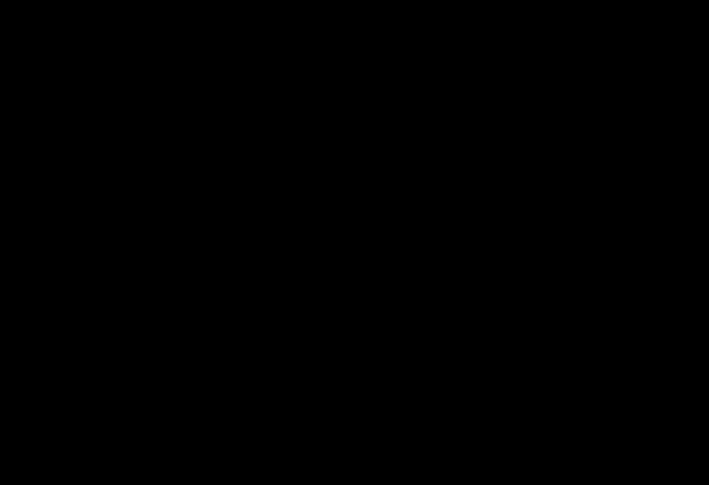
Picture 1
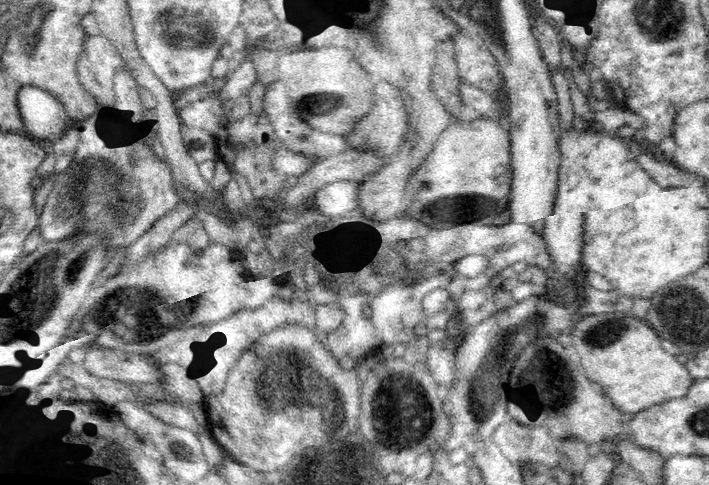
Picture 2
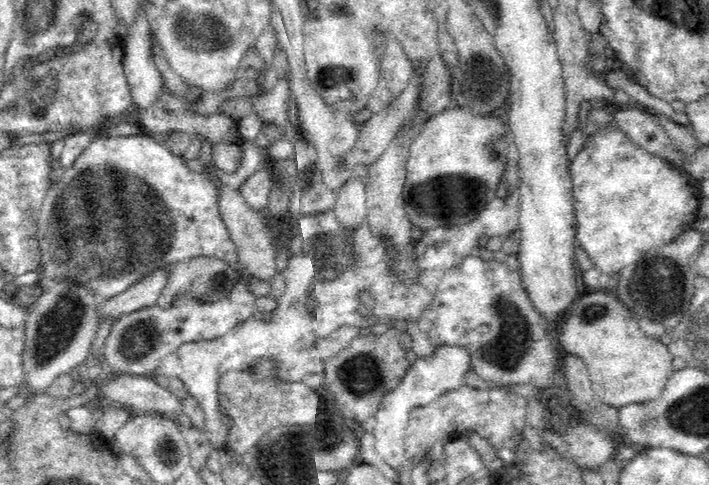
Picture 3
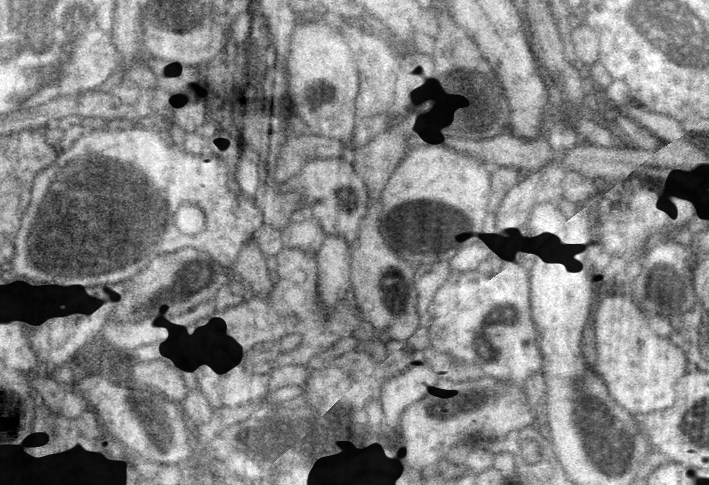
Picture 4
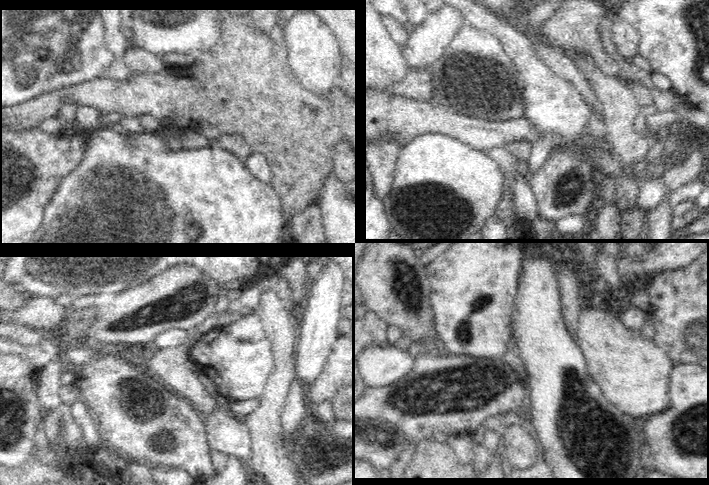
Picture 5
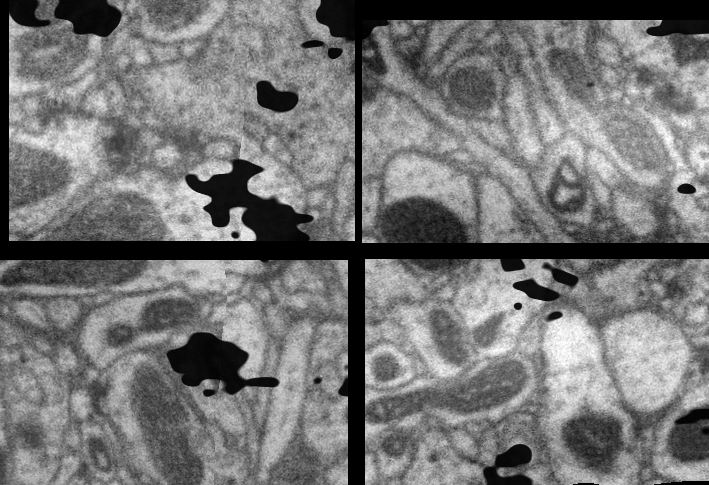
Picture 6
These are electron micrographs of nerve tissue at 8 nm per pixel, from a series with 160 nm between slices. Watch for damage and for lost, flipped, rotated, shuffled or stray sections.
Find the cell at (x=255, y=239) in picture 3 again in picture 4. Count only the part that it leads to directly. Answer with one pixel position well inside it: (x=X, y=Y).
(x=251, y=265)

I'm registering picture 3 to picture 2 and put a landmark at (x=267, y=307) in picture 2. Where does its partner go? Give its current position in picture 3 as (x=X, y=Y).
(x=247, y=336)

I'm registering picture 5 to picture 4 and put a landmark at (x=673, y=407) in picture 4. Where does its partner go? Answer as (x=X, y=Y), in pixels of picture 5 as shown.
(x=662, y=413)

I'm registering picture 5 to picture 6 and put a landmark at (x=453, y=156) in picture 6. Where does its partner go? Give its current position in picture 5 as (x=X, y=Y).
(x=453, y=142)

